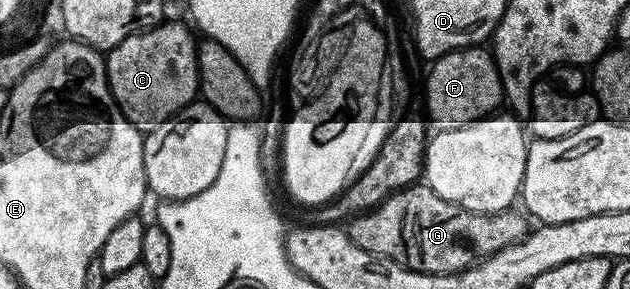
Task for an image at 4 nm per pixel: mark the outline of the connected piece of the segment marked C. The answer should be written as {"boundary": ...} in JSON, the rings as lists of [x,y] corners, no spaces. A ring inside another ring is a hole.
{"boundary":[[[166,20],[154,30],[131,35],[113,50],[108,51],[105,58],[105,75],[109,78],[109,87],[121,114],[136,130],[142,132],[154,130],[198,97],[197,42],[195,37],[193,38],[194,31],[190,30],[181,22]]]}

